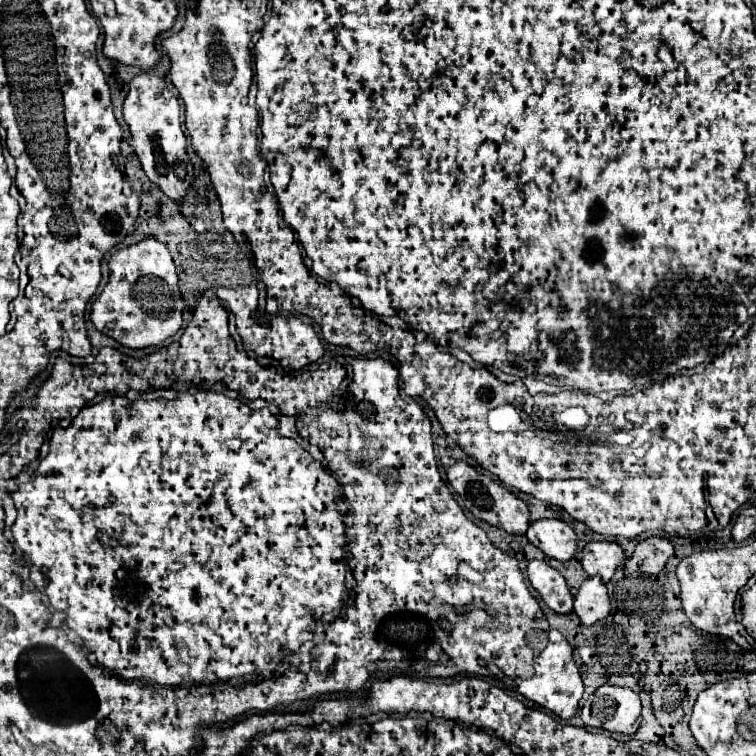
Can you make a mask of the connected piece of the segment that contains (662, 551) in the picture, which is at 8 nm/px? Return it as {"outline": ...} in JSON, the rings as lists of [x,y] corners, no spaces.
{"outline":[[[651,536],[641,540],[633,554],[627,558],[625,568],[629,572],[643,572],[643,574],[659,574],[673,554],[673,544],[661,536]]]}

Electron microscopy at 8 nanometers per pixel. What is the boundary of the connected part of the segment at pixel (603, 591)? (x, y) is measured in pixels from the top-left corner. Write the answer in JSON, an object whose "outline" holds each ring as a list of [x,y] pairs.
{"outline":[[[591,576],[581,584],[579,592],[575,594],[573,610],[585,626],[595,624],[609,614],[611,604],[609,604],[607,588],[599,576]]]}

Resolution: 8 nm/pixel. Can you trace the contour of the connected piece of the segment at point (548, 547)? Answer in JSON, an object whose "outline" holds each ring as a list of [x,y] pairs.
{"outline":[[[541,518],[531,522],[525,536],[547,556],[561,562],[571,560],[577,548],[577,536],[573,528],[557,518]]]}

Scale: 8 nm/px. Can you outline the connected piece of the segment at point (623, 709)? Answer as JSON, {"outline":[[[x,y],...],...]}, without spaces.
{"outline":[[[599,686],[585,700],[581,718],[589,728],[633,736],[641,724],[641,702],[631,688]]]}

